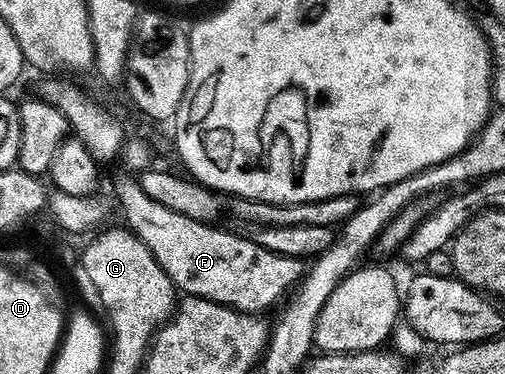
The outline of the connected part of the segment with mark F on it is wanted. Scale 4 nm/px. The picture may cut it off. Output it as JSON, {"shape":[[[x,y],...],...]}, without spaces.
{"shape":[[[137,178],[120,180],[112,191],[117,198],[121,217],[123,215],[126,218],[125,226],[133,231],[140,241],[144,241],[144,245],[148,245],[160,269],[168,273],[175,288],[183,296],[207,299],[213,303],[231,307],[233,311],[242,311],[245,315],[261,316],[266,313],[262,311],[268,310],[269,307],[276,306],[277,308],[283,302],[282,297],[286,291],[293,292],[304,278],[303,260],[272,253],[254,242],[253,238],[241,239],[230,231],[221,231],[221,226],[192,221],[192,217],[184,217],[184,213],[172,213],[172,209],[164,209],[160,201],[152,201],[152,197],[144,193]]]}

